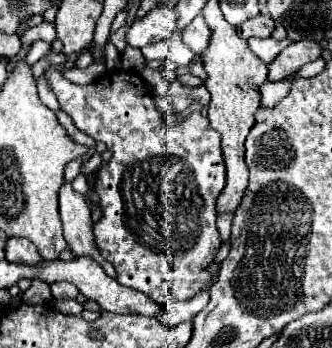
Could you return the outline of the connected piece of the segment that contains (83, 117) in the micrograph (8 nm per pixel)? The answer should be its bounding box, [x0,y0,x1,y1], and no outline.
[44,69,226,305]

